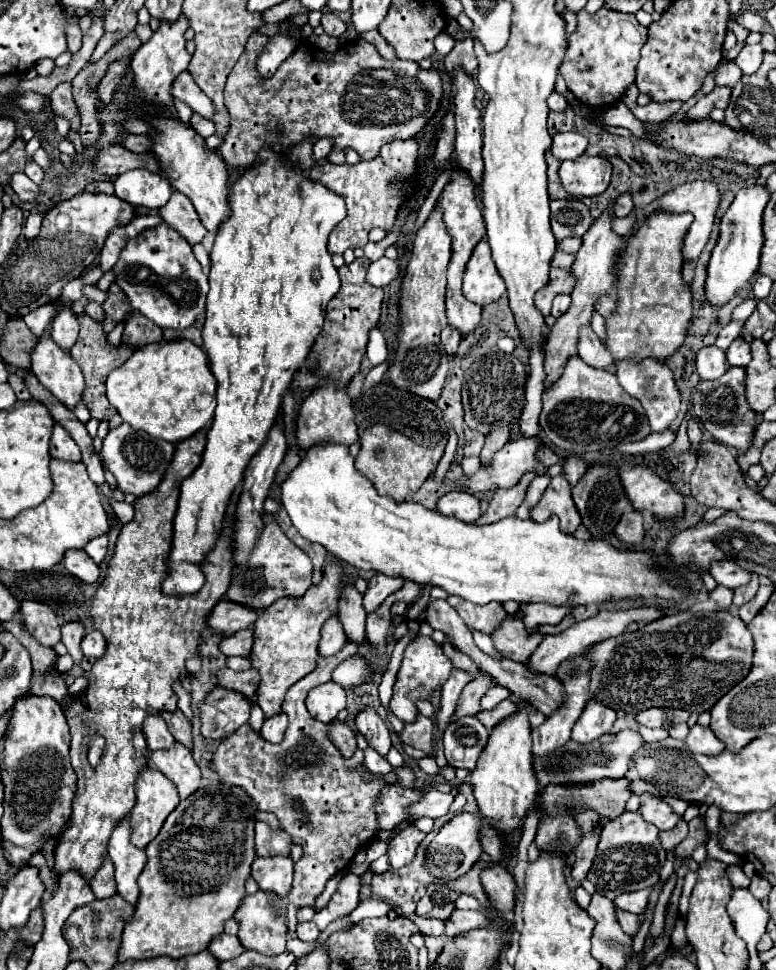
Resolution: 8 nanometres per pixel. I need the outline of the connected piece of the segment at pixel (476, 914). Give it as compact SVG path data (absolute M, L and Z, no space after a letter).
M454 909L452 915L446 919L446 935L454 937L456 933L464 933L464 931L472 931L476 927L484 927L486 921L486 913L484 911L462 911L462 909Z

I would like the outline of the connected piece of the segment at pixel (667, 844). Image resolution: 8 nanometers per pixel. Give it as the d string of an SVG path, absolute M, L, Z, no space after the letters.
M680 819L678 827L660 833L660 843L666 851L672 851L672 849L676 849L678 843L682 843L686 839L686 835L688 835L688 823L684 819Z

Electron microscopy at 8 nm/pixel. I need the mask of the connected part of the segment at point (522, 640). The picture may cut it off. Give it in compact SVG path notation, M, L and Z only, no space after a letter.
M506 615L506 619L492 631L490 637L494 641L494 649L512 661L528 659L542 641L540 633L528 635L524 623L514 615Z

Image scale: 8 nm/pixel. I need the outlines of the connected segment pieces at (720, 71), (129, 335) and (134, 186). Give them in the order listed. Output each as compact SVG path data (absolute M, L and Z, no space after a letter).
M728 61L728 63L722 63L718 69L716 69L716 85L728 85L728 87L734 87L742 77L742 71L736 63Z
M132 311L124 327L122 341L132 347L142 347L146 343L156 343L162 339L162 329L156 323L150 323L142 313Z
M132 169L116 177L114 181L116 197L146 209L160 209L168 203L172 195L170 183L160 173L150 173L146 169Z

